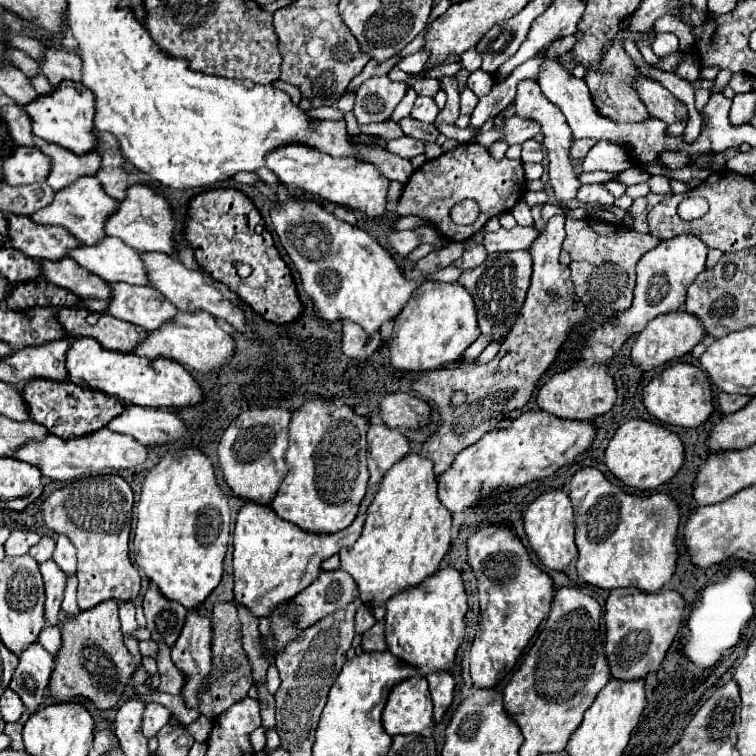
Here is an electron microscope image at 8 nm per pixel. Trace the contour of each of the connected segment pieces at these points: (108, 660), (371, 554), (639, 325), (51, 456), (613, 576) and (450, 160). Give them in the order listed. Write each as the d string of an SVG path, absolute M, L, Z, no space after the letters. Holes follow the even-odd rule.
M106 600L104 604L96 604L96 608L78 612L72 618L62 618L60 628L62 646L54 656L54 670L48 682L50 696L60 702L74 696L84 696L100 710L116 706L124 686L130 682L130 674L134 672L132 656L122 642L118 602Z
M410 452L408 456L404 456L404 460L398 460L398 464L394 464L394 468L384 474L380 490L368 508L368 514L366 514L368 518L360 534L360 540L340 550L342 570L346 570L356 580L360 590L360 600L370 608L384 606L384 602L396 592L408 586L416 586L426 576L434 574L444 554L448 552L452 520L450 520L450 512L440 504L436 496L436 474L432 468L434 468L432 462L420 456L420 452Z
M690 234L662 240L656 248L648 250L640 258L638 268L636 268L638 282L636 282L632 306L616 314L610 324L596 326L596 330L588 338L588 344L580 352L580 362L574 368L552 376L540 388L538 398L536 398L538 406L558 418L580 420L580 422L594 420L610 412L616 402L616 388L606 368L608 368L608 362L614 358L616 348L620 348L628 340L628 336L642 332L648 320L660 314L676 312L684 306L688 284L692 284L692 280L706 268L706 256L708 256L708 246L698 236L690 236Z
M100 428L96 432L90 432L88 436L72 438L72 440L62 440L54 434L48 434L44 440L28 440L24 448L16 450L14 458L40 468L42 476L50 480L64 482L76 476L96 476L102 474L104 470L140 468L146 462L146 448L132 436L124 436L108 428Z
M586 466L580 468L570 480L570 498L574 504L574 522L576 522L576 546L578 546L578 576L598 588L614 590L634 586L644 592L656 592L672 578L678 562L678 524L666 524L666 512L674 508L672 496L666 492L652 492L650 496L626 494L620 486L610 482L598 468Z
M466 142L466 144L458 144L450 152L440 154L434 160L424 162L412 174L412 178L406 182L404 192L398 200L396 214L418 216L428 224L432 224L442 234L442 238L450 242L464 242L470 236L474 236L480 228L484 228L484 224L492 216L498 216L500 212L510 210L522 198L524 190L526 190L526 178L524 178L520 160L510 160L510 158L494 160L484 146L476 142ZM464 198L472 198L480 206L480 216L470 226L458 226L450 218L450 208L462 202Z

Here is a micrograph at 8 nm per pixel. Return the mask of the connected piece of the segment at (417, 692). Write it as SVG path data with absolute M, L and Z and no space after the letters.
M412 676L394 686L382 712L382 726L390 736L420 734L432 724L432 698L424 676Z

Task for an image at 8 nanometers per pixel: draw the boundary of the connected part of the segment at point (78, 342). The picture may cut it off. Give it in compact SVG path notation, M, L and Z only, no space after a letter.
M74 338L66 356L68 380L82 386L106 392L124 404L140 406L192 406L202 400L202 390L196 380L174 360L158 356L154 360L140 358L134 352L108 352L92 338Z

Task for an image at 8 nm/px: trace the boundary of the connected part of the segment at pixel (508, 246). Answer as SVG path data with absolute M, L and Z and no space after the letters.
M514 226L512 230L500 228L498 232L484 234L484 248L488 254L508 252L508 250L526 250L536 236L538 236L538 230L534 226L528 226L528 228Z

